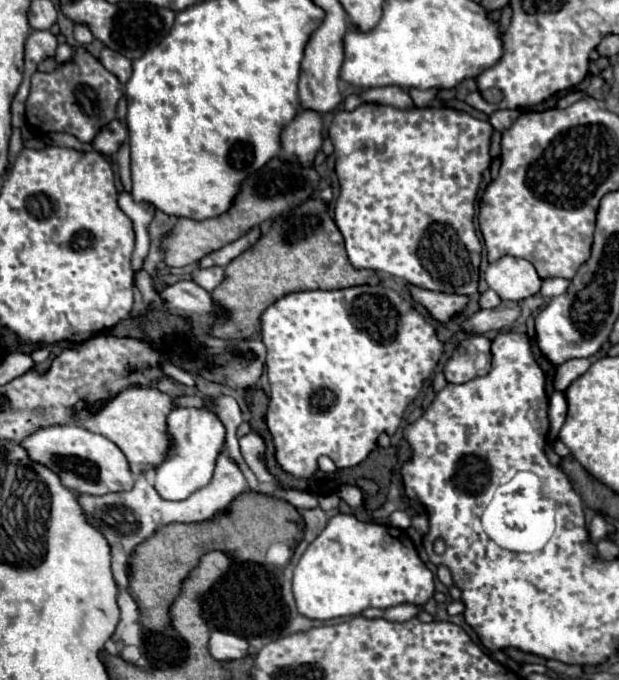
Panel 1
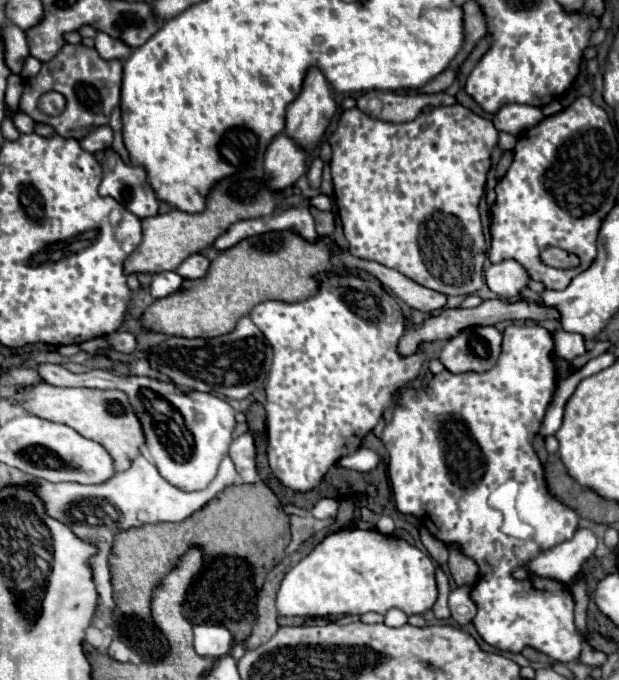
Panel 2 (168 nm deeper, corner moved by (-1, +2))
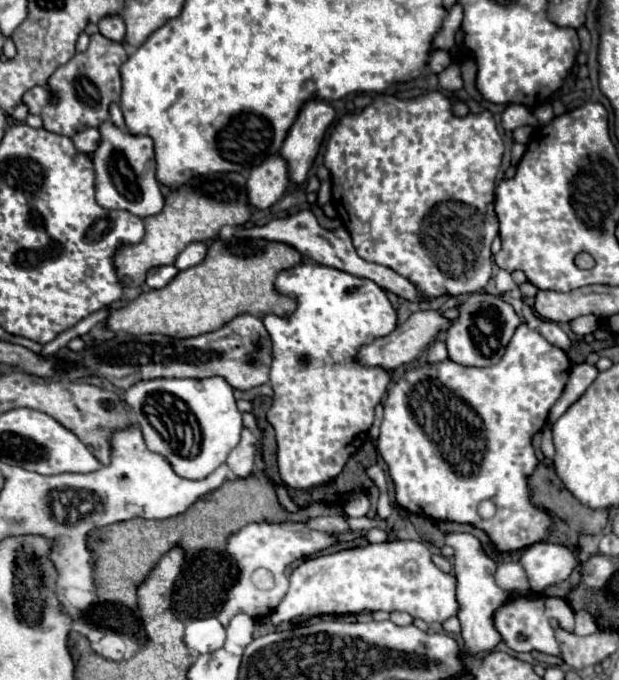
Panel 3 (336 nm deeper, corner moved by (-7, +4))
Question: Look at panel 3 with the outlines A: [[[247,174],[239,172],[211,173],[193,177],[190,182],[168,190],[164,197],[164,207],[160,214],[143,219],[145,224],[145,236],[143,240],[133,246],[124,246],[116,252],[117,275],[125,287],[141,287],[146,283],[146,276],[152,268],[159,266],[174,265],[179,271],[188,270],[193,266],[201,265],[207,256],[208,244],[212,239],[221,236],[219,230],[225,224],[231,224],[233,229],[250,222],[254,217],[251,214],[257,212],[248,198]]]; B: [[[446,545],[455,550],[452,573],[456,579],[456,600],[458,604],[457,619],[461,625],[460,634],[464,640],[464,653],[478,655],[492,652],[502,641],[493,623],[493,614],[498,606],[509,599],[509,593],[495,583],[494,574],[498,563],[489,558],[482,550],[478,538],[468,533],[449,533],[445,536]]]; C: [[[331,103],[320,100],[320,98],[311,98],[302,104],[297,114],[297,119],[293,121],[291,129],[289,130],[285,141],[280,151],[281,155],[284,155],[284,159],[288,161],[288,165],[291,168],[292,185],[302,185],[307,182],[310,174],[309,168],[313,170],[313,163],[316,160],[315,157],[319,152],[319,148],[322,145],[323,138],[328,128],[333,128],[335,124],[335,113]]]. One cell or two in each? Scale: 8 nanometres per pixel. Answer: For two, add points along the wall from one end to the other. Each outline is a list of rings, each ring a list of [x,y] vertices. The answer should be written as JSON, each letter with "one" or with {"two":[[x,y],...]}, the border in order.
{"A":{"two":[[207,244],[202,241],[193,241],[174,260],[174,264]]},"B":"one","C":"one"}

